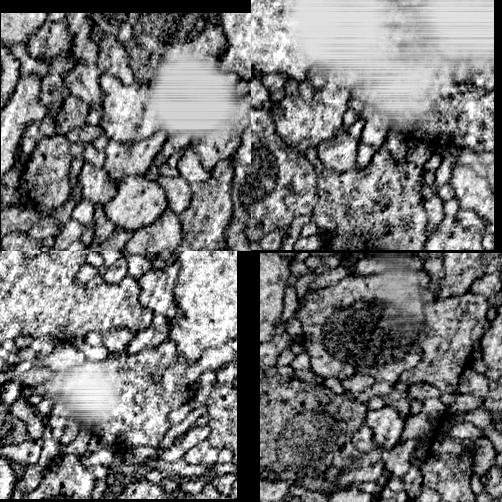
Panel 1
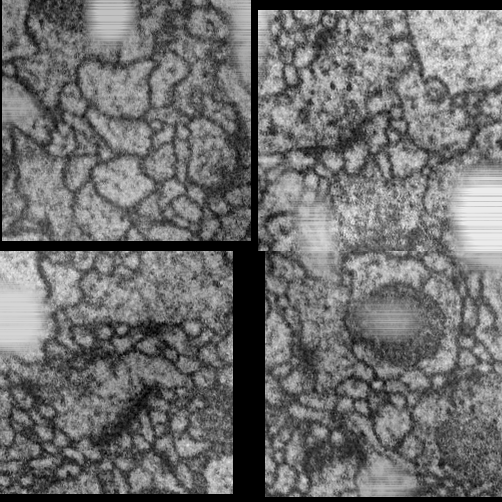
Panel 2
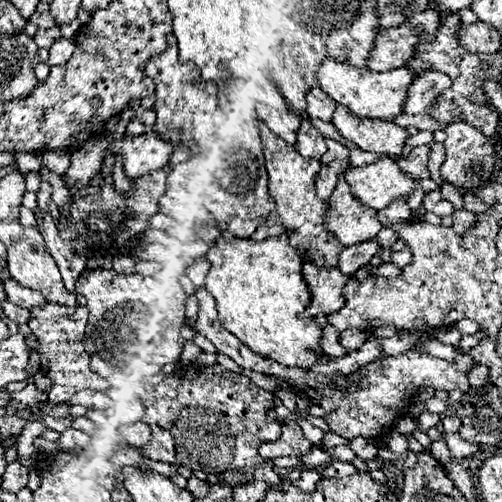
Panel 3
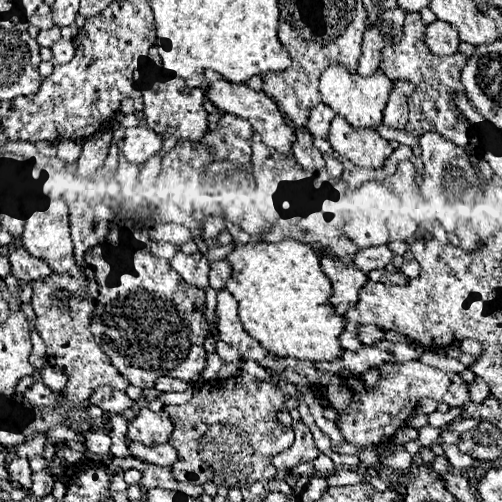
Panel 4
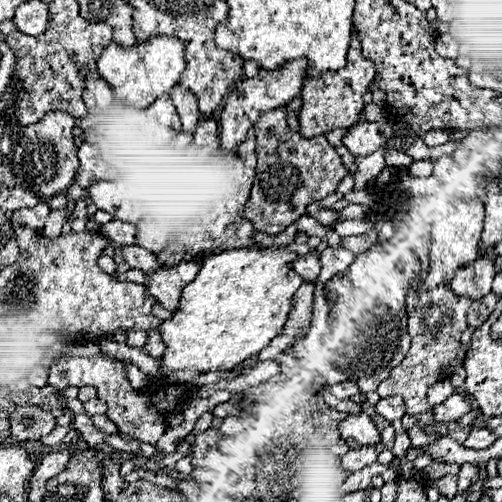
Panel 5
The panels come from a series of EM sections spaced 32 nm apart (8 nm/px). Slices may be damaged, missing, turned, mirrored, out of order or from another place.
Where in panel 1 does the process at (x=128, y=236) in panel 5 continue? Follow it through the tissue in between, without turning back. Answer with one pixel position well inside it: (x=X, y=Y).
(x=103, y=229)

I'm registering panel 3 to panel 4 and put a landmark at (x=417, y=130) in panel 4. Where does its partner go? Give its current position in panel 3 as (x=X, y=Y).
(x=444, y=119)

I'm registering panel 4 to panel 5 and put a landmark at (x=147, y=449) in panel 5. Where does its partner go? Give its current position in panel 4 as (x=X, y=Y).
(x=358, y=450)

